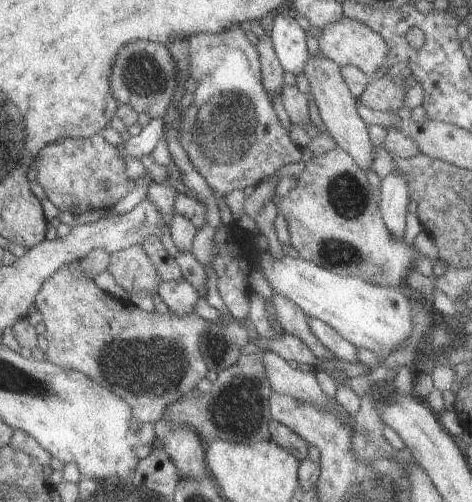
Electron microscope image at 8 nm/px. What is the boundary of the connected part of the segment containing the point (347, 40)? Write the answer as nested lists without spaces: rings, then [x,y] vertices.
[[[347,16],[339,18],[337,22],[325,24],[325,26],[321,28],[321,32],[319,32],[317,42],[319,42],[319,52],[321,52],[321,56],[333,60],[339,68],[341,68],[341,66],[355,66],[355,68],[363,70],[365,74],[375,72],[375,70],[383,64],[383,60],[385,60],[385,56],[387,56],[387,50],[389,50],[389,48],[385,46],[385,40],[383,40],[375,30],[371,30],[369,26],[365,26],[365,24],[357,22],[357,20],[351,20],[351,18],[347,18]]]

